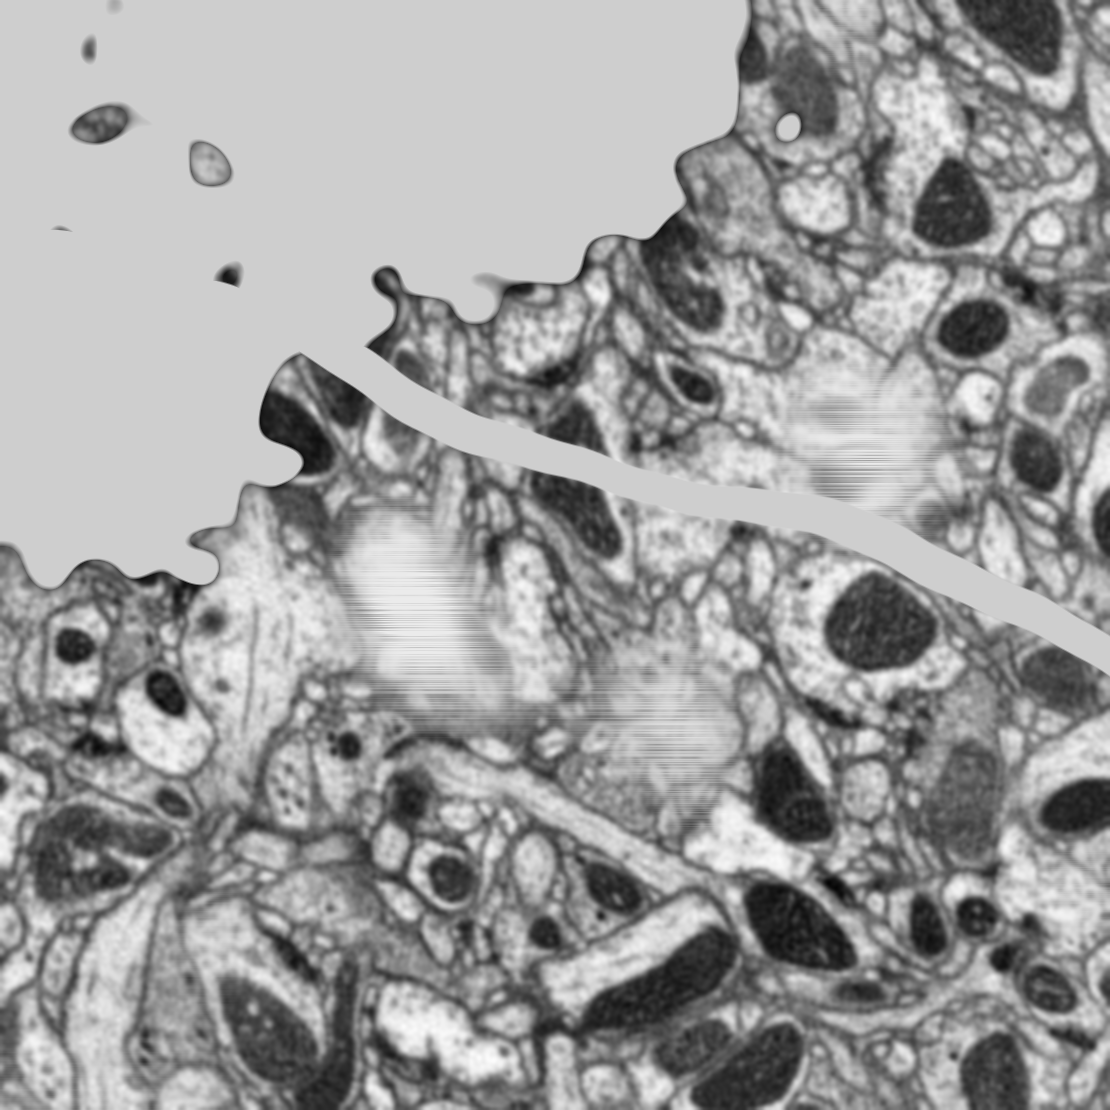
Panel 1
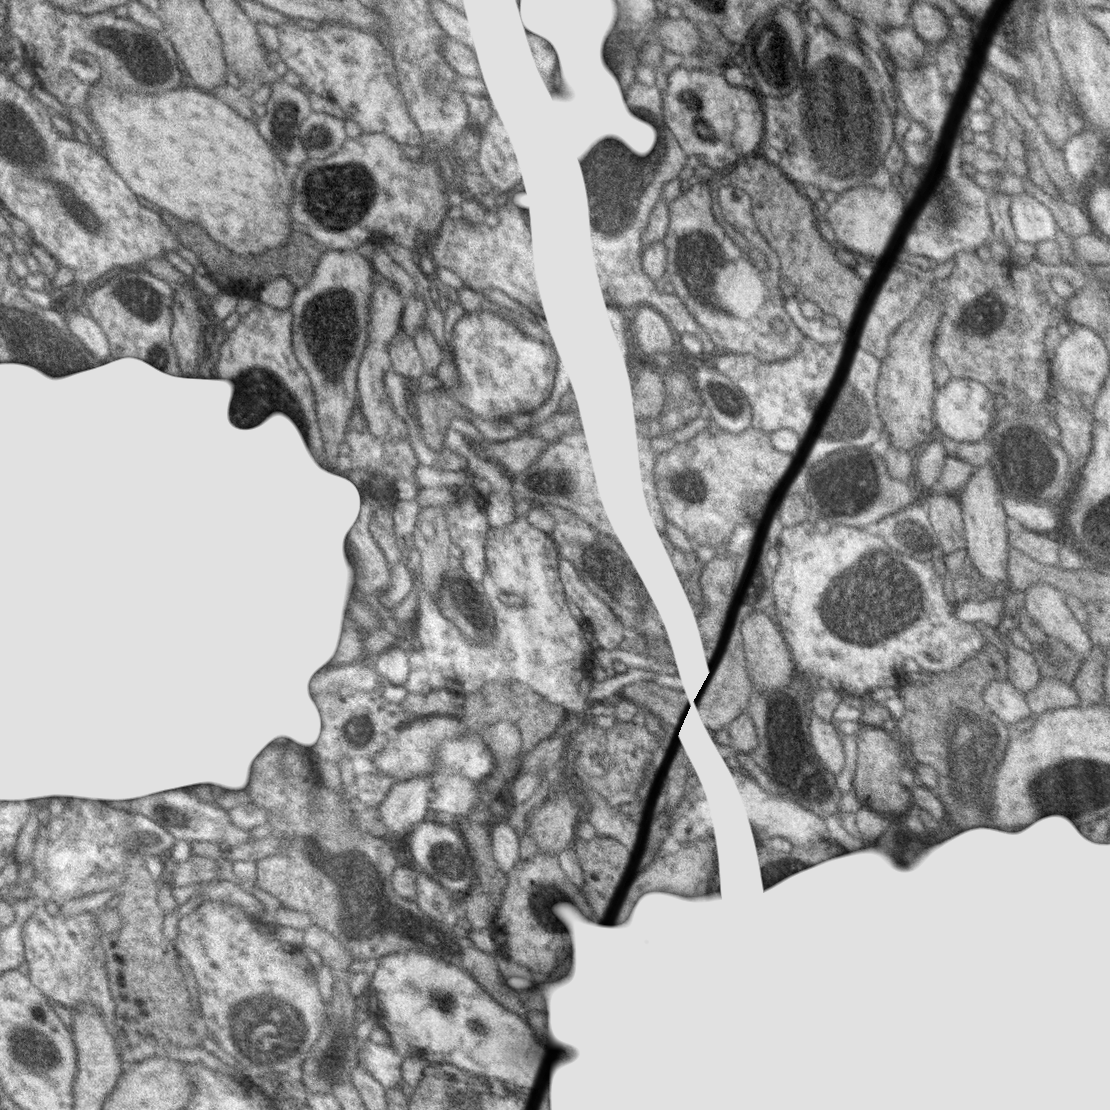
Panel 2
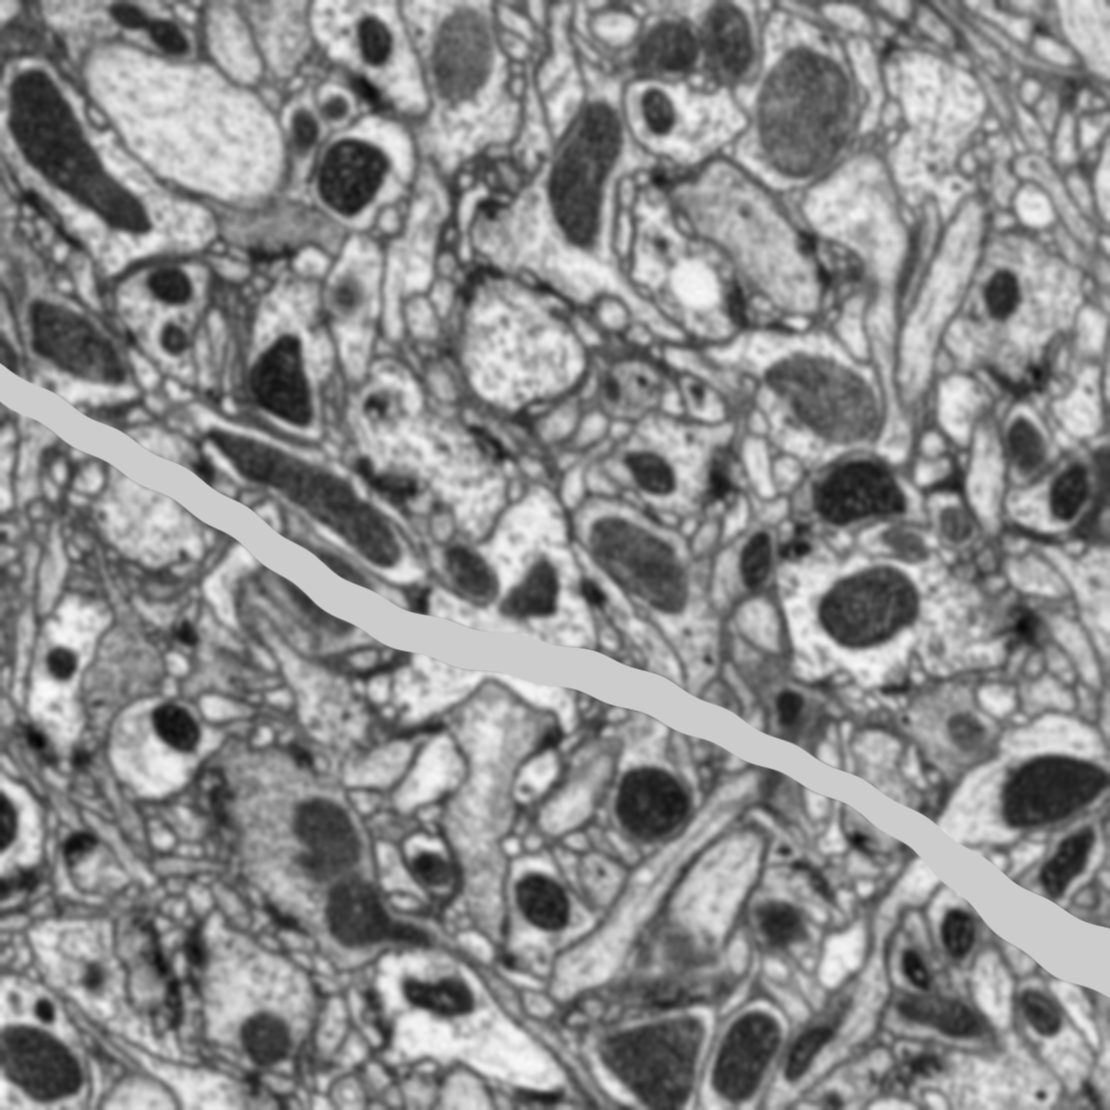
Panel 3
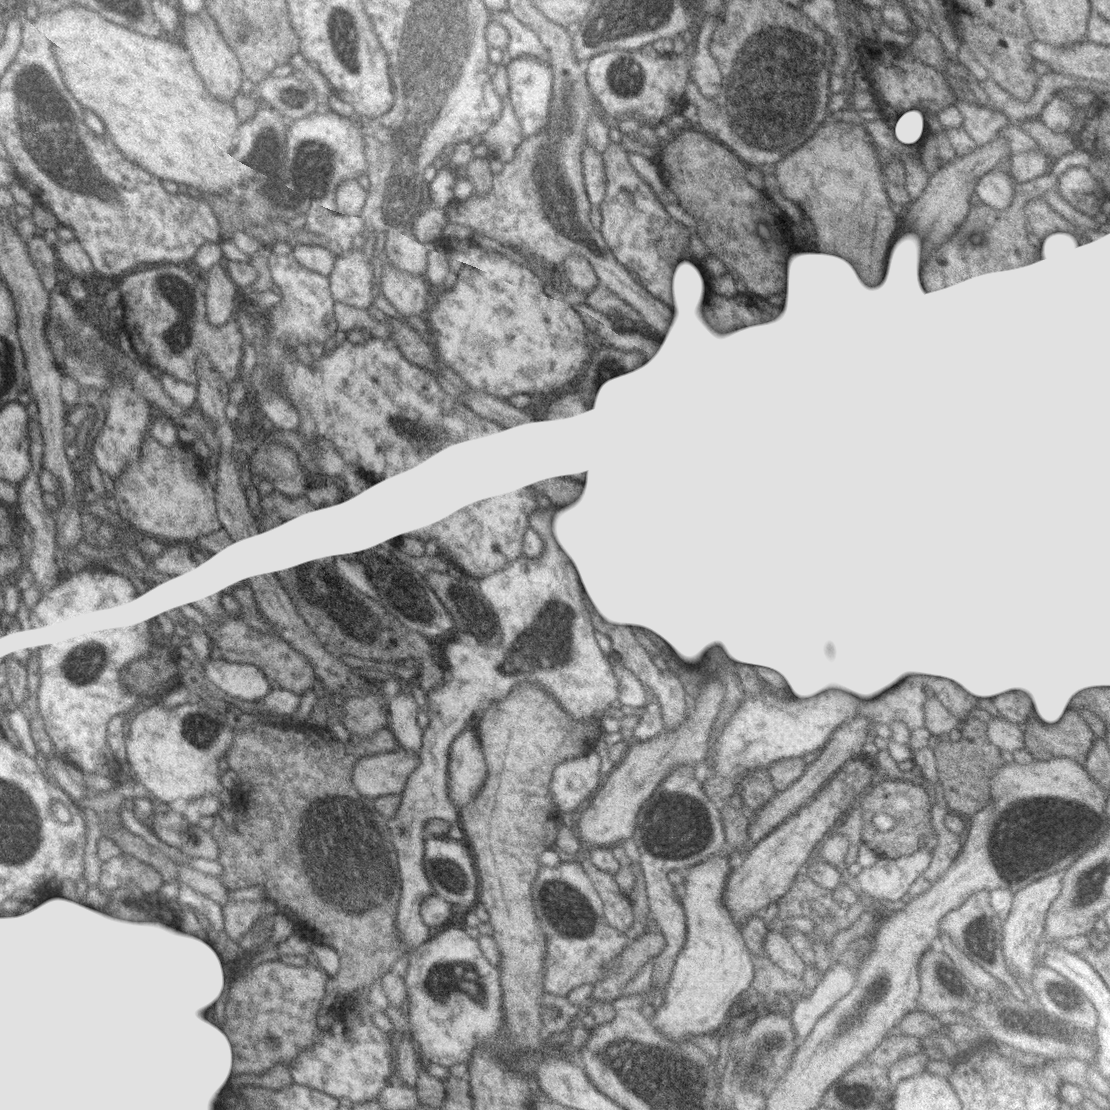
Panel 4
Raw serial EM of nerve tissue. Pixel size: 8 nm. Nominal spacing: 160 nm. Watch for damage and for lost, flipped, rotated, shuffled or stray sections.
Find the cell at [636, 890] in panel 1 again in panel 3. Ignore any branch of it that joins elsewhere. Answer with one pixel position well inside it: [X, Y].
[603, 878]

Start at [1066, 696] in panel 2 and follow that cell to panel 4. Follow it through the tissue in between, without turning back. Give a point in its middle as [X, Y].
[1053, 733]

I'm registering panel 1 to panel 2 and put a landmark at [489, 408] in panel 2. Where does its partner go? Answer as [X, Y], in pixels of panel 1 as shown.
[512, 380]

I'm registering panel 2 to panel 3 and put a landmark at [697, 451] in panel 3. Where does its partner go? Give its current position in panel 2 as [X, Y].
[727, 461]

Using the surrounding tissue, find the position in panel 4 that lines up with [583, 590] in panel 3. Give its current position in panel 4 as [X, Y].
[600, 644]

